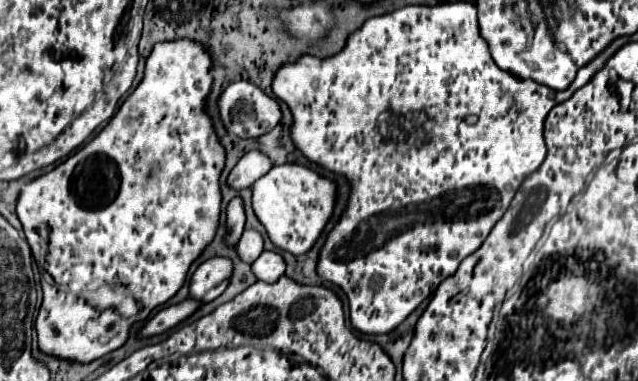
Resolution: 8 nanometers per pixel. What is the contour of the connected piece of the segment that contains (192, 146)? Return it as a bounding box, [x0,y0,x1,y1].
[17,39,225,363]

